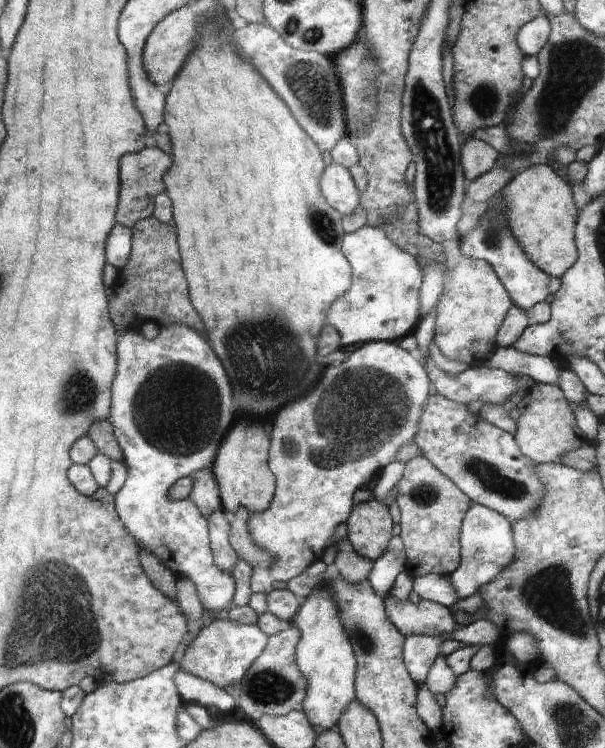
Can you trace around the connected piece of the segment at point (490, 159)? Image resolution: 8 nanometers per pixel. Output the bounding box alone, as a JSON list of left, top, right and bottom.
[462,138,500,180]

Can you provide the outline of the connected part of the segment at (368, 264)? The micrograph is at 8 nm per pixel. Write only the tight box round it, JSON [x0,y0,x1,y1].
[328,225,422,348]

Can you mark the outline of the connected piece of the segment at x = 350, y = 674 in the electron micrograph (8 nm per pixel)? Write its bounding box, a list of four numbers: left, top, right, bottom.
[294,584,358,731]

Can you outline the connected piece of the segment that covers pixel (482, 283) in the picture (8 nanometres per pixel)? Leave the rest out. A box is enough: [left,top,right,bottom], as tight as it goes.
[433,254,512,367]

